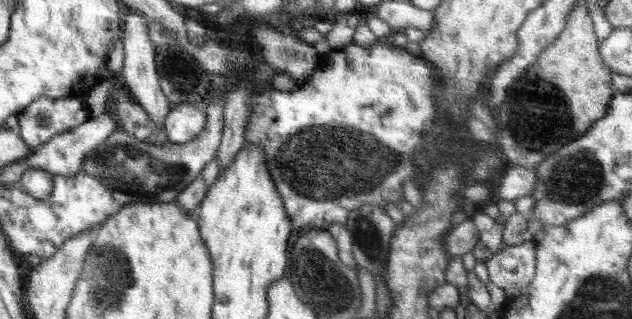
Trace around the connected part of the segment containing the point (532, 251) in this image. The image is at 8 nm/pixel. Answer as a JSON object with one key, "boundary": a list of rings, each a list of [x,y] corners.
{"boundary":[[[531,239],[508,245],[486,262],[489,280],[499,288],[523,289],[530,286],[536,269],[536,246]]]}

